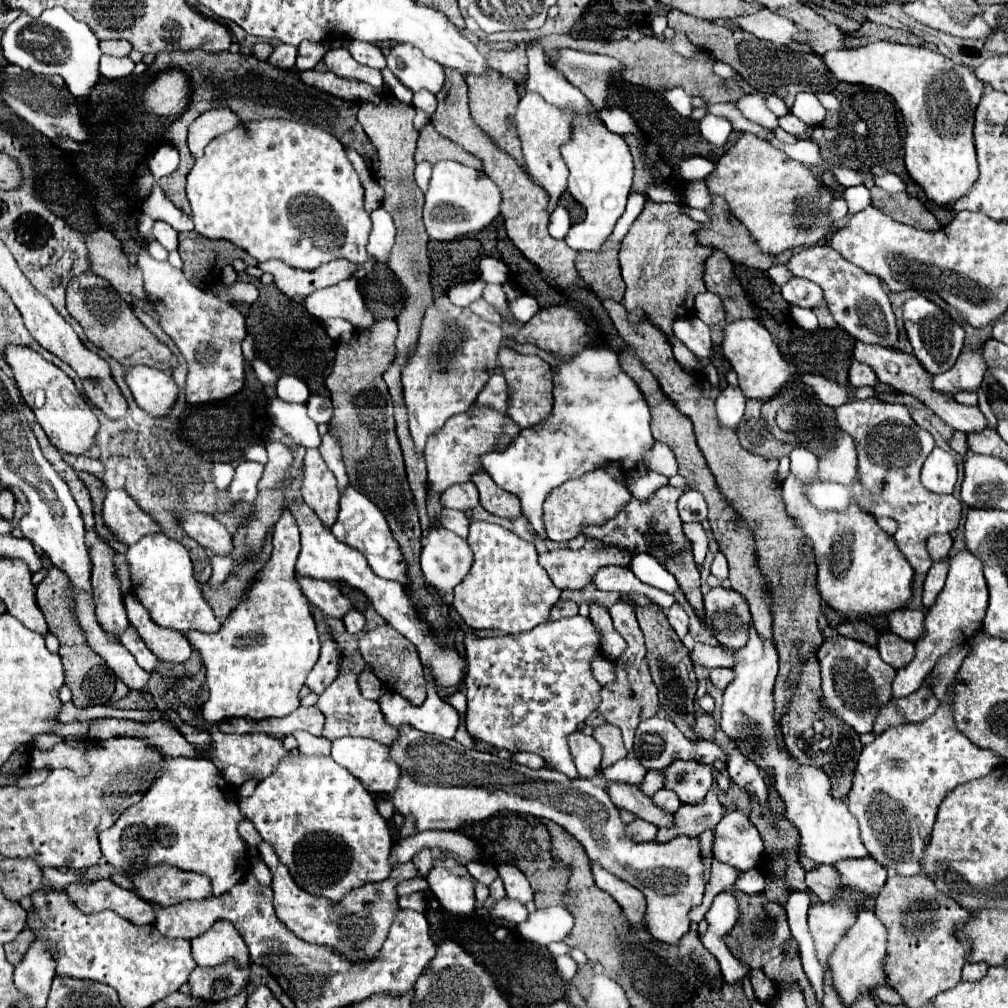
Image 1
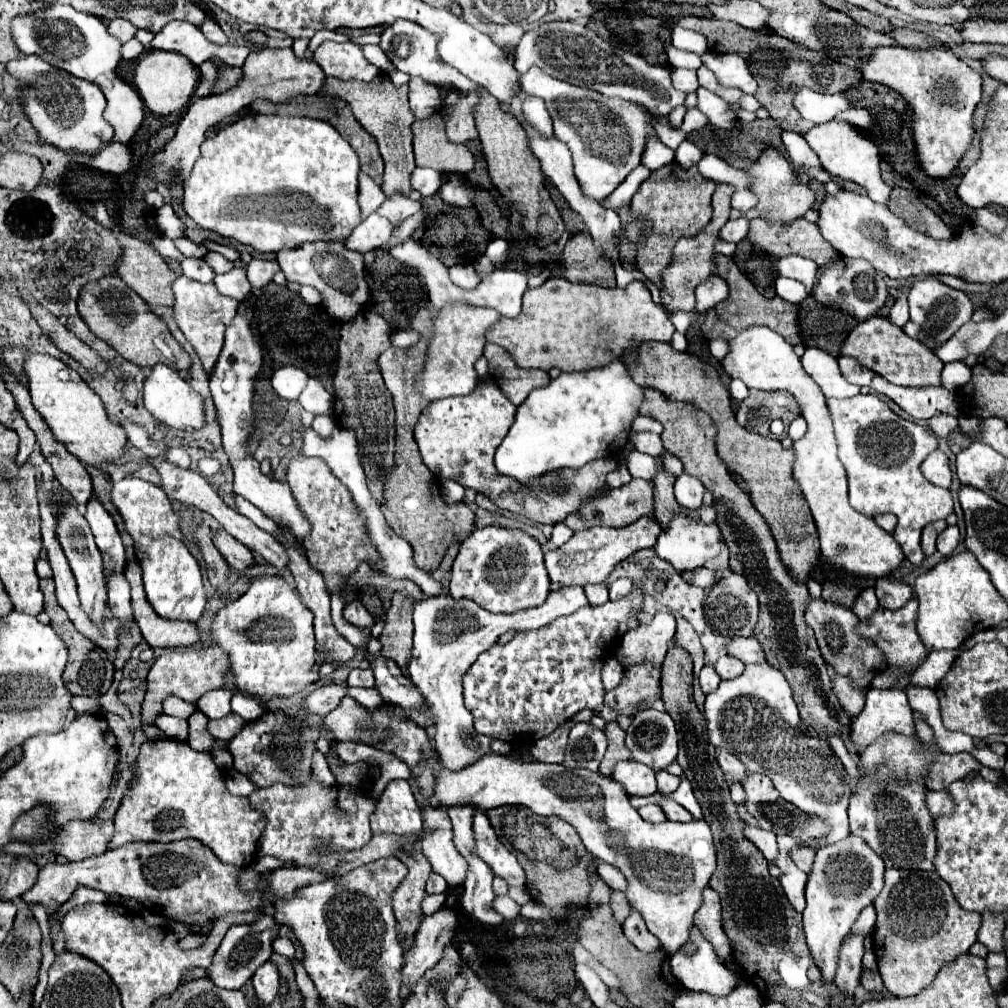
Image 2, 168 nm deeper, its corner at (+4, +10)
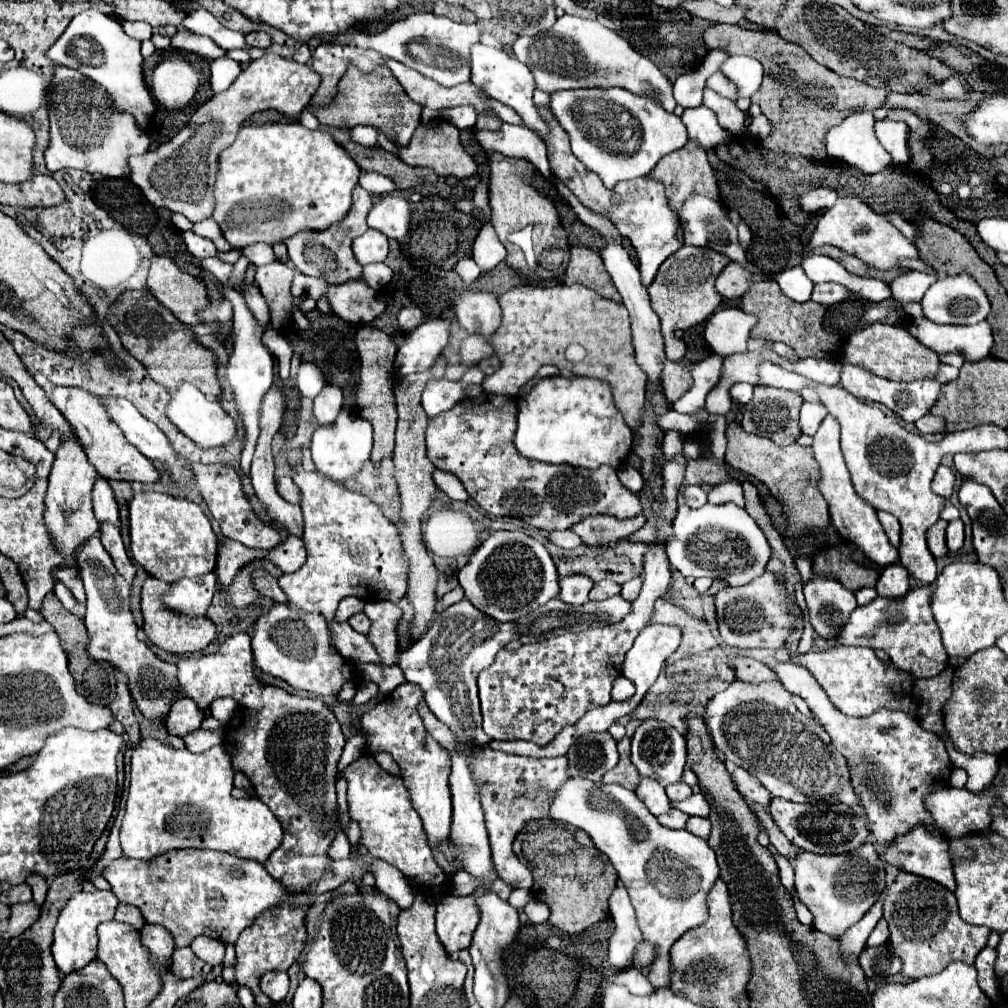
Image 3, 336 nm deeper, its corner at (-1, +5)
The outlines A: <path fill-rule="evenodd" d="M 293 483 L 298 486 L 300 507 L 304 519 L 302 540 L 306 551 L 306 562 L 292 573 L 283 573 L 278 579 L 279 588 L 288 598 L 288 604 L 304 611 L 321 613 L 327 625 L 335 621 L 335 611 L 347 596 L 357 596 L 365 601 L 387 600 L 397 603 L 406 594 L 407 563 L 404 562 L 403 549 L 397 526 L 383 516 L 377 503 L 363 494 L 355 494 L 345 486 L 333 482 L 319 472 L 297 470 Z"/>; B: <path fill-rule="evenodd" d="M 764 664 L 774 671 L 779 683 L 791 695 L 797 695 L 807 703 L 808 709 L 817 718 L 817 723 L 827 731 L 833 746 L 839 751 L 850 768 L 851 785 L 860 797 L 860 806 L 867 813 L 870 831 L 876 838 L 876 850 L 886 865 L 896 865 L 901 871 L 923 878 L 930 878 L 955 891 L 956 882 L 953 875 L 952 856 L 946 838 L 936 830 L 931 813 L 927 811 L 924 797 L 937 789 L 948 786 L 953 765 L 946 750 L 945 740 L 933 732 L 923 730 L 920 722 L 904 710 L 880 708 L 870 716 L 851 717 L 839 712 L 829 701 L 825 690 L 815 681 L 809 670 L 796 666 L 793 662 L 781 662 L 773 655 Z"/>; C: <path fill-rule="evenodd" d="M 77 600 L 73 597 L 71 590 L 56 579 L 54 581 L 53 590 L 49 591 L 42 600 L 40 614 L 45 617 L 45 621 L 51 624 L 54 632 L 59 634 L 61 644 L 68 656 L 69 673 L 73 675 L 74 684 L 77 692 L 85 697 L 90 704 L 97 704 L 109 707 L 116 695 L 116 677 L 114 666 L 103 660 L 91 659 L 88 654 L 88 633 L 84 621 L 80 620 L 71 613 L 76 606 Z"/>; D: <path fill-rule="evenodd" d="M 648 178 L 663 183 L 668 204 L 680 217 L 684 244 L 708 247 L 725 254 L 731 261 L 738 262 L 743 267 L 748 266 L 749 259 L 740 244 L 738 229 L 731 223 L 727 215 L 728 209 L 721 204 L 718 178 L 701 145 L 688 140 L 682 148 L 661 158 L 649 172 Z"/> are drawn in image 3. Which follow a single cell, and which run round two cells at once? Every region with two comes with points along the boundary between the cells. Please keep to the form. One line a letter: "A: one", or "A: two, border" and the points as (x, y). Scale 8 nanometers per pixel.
A: one
B: two, border (940, 834), (917, 824), (886, 844), (876, 846)
C: two, border (53, 591), (59, 601), (70, 611)
D: two, border (720, 202), (706, 194), (693, 193), (682, 204), (679, 215)

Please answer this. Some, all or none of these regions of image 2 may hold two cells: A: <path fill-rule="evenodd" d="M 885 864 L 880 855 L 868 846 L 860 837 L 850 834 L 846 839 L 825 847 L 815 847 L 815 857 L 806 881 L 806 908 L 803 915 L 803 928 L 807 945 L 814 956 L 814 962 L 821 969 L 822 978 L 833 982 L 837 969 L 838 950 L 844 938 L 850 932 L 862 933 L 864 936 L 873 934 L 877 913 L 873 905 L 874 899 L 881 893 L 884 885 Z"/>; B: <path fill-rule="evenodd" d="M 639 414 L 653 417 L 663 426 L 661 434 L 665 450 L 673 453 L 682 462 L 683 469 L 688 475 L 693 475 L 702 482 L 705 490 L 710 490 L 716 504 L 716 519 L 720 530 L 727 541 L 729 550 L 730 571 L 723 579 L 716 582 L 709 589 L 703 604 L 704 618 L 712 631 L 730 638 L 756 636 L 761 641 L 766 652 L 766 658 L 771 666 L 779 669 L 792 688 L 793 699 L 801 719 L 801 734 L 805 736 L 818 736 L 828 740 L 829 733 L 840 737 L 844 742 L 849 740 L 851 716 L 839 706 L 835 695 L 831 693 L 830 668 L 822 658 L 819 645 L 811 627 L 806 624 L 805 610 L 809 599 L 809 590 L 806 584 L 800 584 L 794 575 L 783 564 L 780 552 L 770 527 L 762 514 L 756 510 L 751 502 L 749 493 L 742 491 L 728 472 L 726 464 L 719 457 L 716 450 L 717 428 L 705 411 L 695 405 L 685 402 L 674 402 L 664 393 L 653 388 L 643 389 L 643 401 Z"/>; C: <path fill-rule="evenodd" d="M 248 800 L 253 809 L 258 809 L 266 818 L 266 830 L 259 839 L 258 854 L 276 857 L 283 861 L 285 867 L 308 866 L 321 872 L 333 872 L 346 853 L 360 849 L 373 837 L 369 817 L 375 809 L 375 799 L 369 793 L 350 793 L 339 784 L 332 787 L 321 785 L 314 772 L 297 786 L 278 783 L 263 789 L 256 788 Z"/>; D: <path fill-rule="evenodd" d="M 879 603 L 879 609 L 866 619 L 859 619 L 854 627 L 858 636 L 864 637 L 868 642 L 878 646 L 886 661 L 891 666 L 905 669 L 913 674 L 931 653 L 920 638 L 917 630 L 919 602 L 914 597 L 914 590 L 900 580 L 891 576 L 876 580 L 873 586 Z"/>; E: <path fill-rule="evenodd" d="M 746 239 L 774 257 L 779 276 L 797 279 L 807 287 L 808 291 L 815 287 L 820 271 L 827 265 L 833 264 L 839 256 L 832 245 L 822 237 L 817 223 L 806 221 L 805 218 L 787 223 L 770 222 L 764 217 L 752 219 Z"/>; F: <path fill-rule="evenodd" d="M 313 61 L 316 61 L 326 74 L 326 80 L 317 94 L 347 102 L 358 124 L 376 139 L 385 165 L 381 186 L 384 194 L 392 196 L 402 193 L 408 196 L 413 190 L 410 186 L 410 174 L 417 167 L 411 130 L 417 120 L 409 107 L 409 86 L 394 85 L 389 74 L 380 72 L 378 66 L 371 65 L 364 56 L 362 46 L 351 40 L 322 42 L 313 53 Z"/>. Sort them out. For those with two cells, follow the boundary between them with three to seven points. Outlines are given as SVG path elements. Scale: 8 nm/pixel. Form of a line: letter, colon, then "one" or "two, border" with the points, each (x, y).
A: two, border (872, 904), (868, 904), (858, 914), (851, 926), (851, 931)
B: two, border (730, 571), (739, 572), (746, 579), (758, 599), (758, 618), (753, 631), (755, 635)
C: one
D: two, border (913, 597), (899, 608), (890, 609), (879, 606)
E: two, border (775, 259), (784, 255), (797, 255), (814, 261), (820, 270)
F: two, border (380, 73), (368, 81), (342, 79), (331, 75), (326, 76)

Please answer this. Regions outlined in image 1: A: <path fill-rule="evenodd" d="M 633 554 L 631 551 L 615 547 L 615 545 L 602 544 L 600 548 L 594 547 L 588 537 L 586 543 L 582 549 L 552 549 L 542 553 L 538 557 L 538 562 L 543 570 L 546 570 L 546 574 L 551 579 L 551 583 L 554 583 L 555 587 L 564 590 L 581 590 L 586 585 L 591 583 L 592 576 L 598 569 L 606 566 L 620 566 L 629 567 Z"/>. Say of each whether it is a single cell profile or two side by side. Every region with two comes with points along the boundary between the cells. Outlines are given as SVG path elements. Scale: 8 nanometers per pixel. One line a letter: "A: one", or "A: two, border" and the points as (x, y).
A: one

